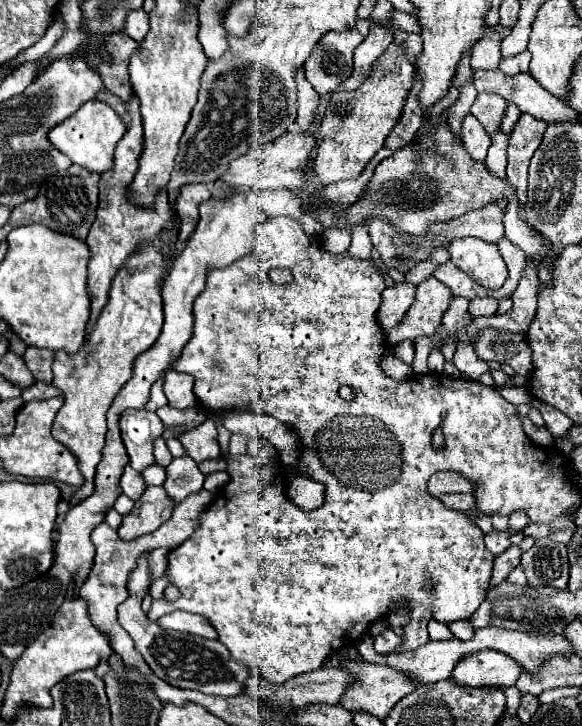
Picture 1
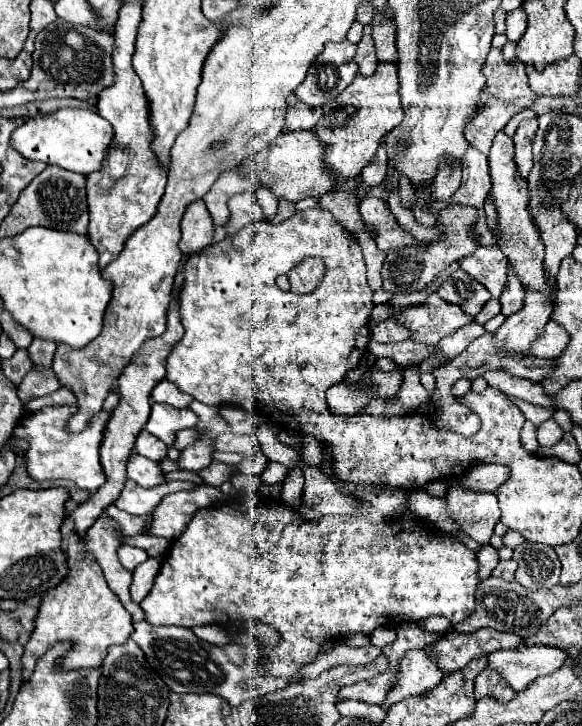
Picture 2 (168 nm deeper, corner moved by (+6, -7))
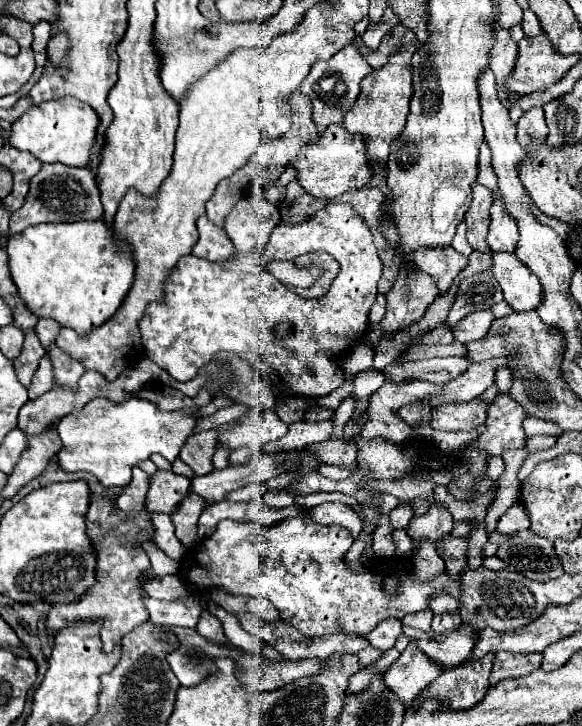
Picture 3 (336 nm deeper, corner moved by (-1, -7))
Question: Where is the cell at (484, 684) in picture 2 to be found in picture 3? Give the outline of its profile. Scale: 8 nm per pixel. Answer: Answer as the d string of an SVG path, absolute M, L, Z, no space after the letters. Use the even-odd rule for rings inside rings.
M500 651L496 653L492 673L490 673L490 685L496 685L504 679L518 679L526 677L532 671L540 667L542 655L540 653L530 653L530 655L520 655L520 653L506 653Z

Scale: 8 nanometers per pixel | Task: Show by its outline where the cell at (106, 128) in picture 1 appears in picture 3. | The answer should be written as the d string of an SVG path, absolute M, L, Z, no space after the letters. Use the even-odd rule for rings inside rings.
M72 97L46 101L26 111L12 123L10 143L18 151L28 151L42 163L64 163L70 167L88 167L92 155L92 143L96 143L100 117L90 105L84 105Z

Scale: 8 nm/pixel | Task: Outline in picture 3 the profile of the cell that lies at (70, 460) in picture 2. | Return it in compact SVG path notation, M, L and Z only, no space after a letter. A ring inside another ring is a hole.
M132 397L120 405L96 399L82 409L64 415L56 423L56 433L62 439L62 449L56 455L56 463L62 471L88 471L102 487L126 487L132 481L132 467L148 459L152 453L160 453L168 461L174 461L184 441L194 435L192 417L196 409L164 413L154 403Z

